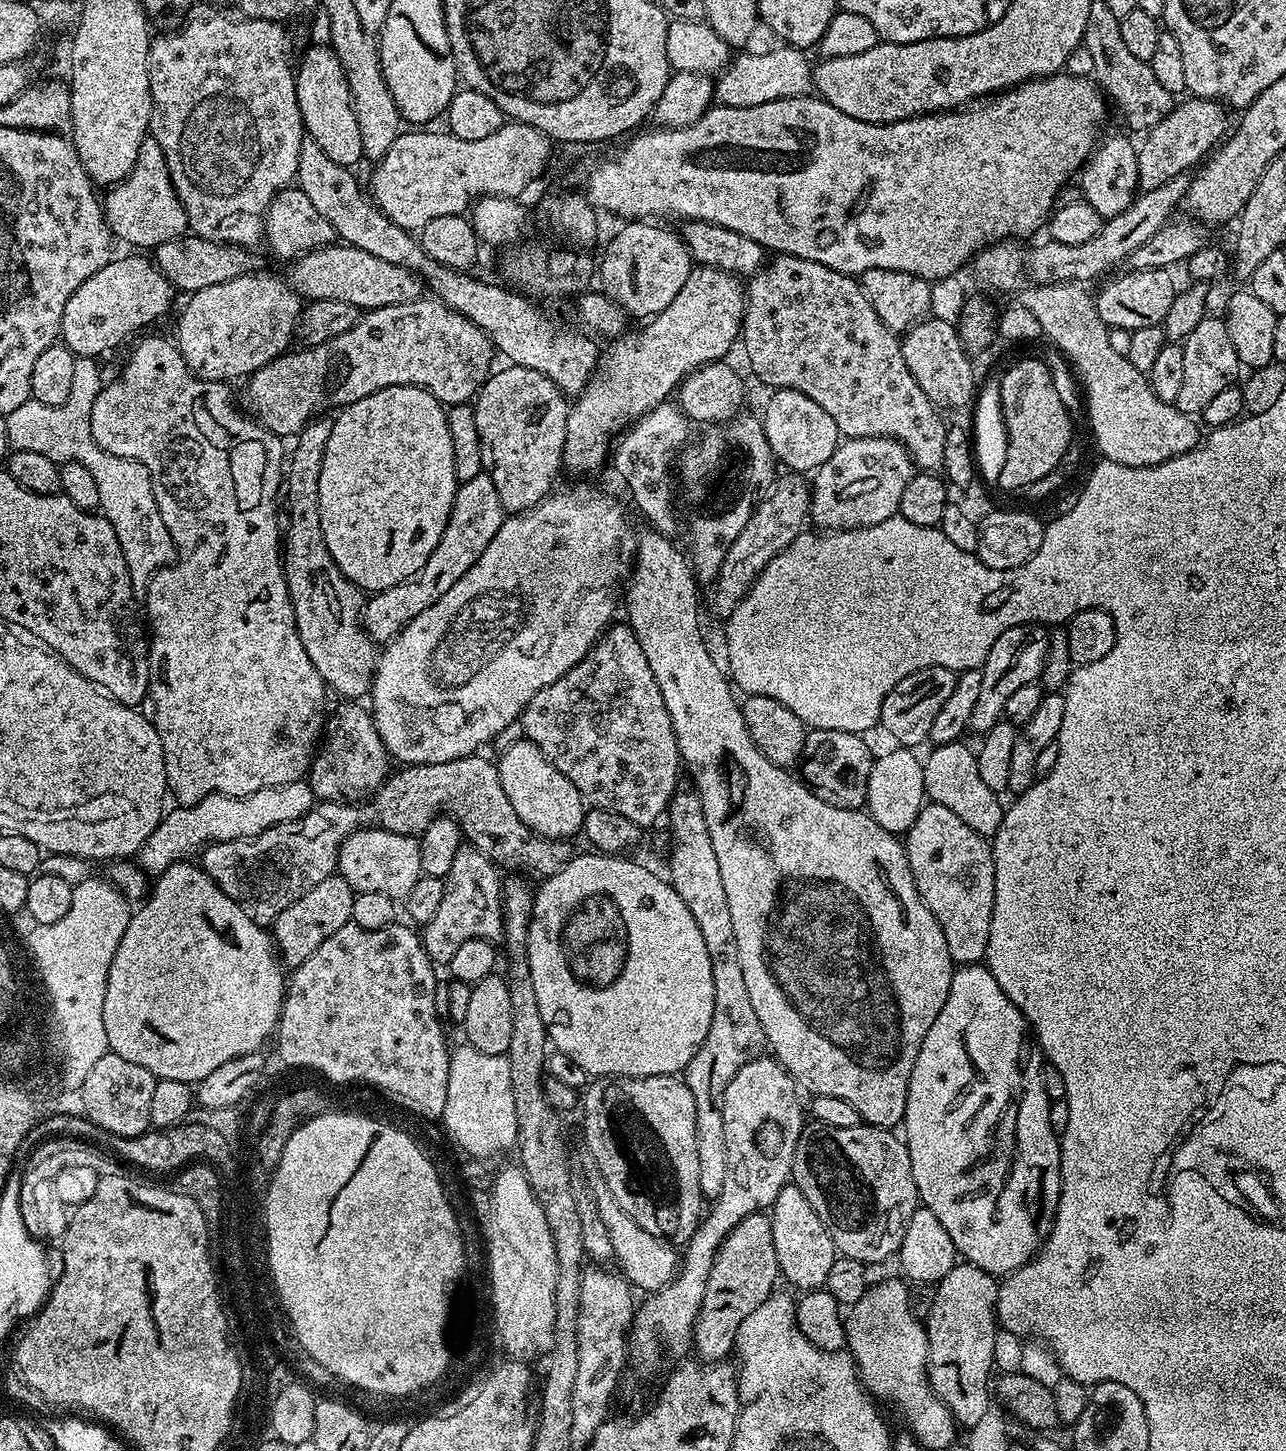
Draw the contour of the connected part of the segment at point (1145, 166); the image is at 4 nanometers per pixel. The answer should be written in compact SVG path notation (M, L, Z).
M1187 99L1181 104L1179 101L1170 115L1162 118L1158 126L1148 129L1141 139L1145 140L1139 141L1138 178L1140 188L1145 192L1170 182L1170 178L1185 175L1189 171L1187 168L1195 169L1225 139L1229 131L1227 116L1229 113L1221 101Z

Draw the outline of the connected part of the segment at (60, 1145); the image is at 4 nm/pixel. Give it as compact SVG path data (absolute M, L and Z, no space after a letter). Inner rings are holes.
M57 1137L37 1147L29 1157L30 1168L21 1173L19 1196L22 1220L32 1237L41 1242L63 1239L77 1209L93 1197L102 1179L117 1176L117 1169L108 1159L103 1147L73 1137Z

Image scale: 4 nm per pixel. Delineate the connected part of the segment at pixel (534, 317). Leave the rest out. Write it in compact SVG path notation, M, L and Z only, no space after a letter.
M305 134L302 150L298 150L295 183L302 194L310 198L314 210L318 210L318 214L322 214L322 218L334 226L337 237L343 243L358 250L366 250L366 254L374 254L374 258L394 262L394 266L406 266L406 270L416 273L435 299L441 300L447 308L462 314L474 322L474 326L482 329L492 339L499 355L501 352L508 359L505 361L538 370L538 374L546 374L569 398L575 398L584 391L584 386L592 379L602 355L601 349L596 349L595 342L591 340L591 335L583 331L575 332L574 329L551 320L546 313L532 305L535 303L527 295L511 287L508 289L498 284L487 284L476 276L468 276L472 274L467 271L434 262L434 258L422 250L419 239L409 229L398 226L376 207L366 195L365 189L364 192L360 189L359 182L352 174L352 168L344 168L338 162L333 162L322 151L322 146L318 146L314 138Z

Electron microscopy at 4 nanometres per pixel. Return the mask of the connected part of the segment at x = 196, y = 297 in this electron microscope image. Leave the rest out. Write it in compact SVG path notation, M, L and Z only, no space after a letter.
M249 274L239 276L230 282L218 282L218 286L206 286L206 290L198 290L191 293L187 297L188 305L180 312L180 317L176 320L176 336L174 335L174 343L180 349L182 358L186 362L186 366L192 372L193 376L198 376L202 380L222 380L225 382L235 381L235 376L247 378L252 373L257 372L262 366L266 366L269 362L276 359L277 356L285 355L289 351L290 345L293 343L296 335L296 324L300 321L300 309L302 307L302 298L290 287L283 279L280 280L276 276L260 276L261 274Z

